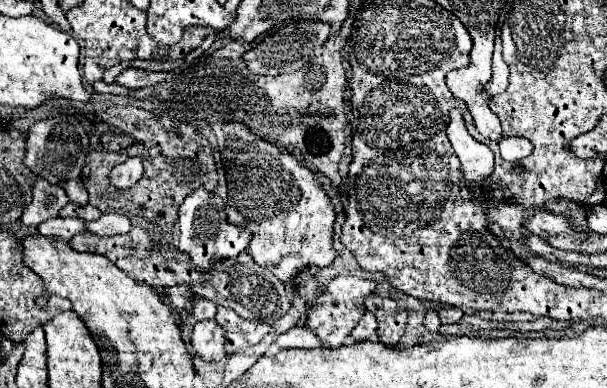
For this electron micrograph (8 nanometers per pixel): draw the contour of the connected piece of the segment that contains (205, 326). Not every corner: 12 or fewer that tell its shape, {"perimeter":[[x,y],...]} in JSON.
{"perimeter":[[214,320],[192,330],[192,350],[206,362],[226,356],[226,330]]}

